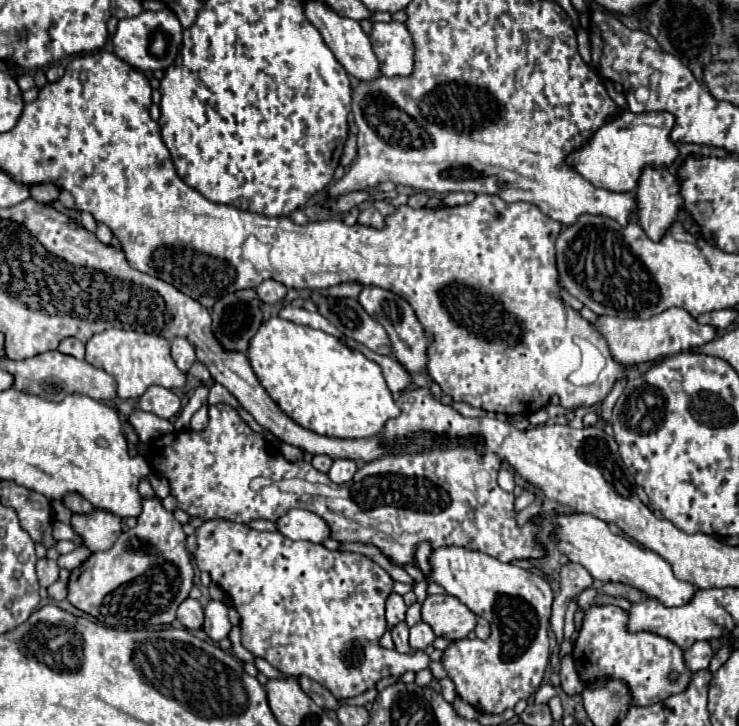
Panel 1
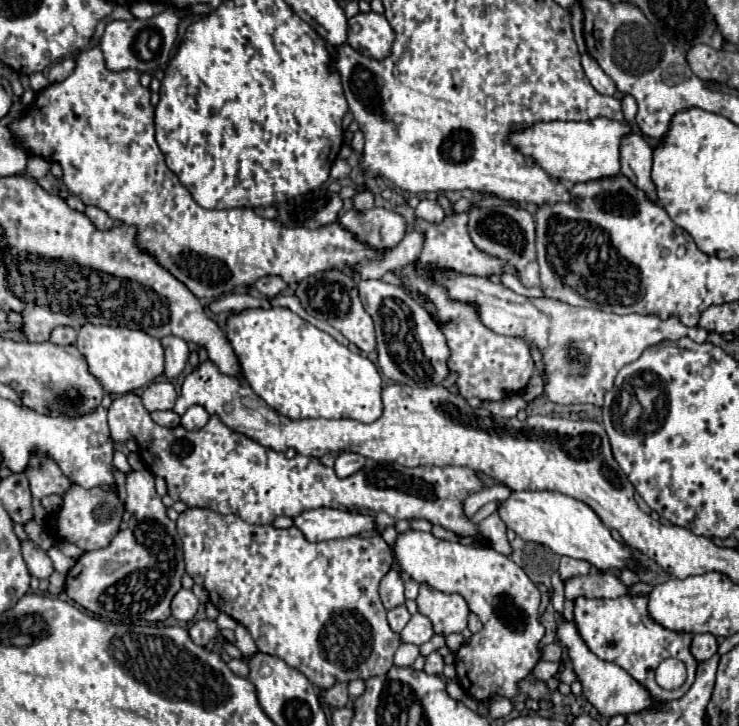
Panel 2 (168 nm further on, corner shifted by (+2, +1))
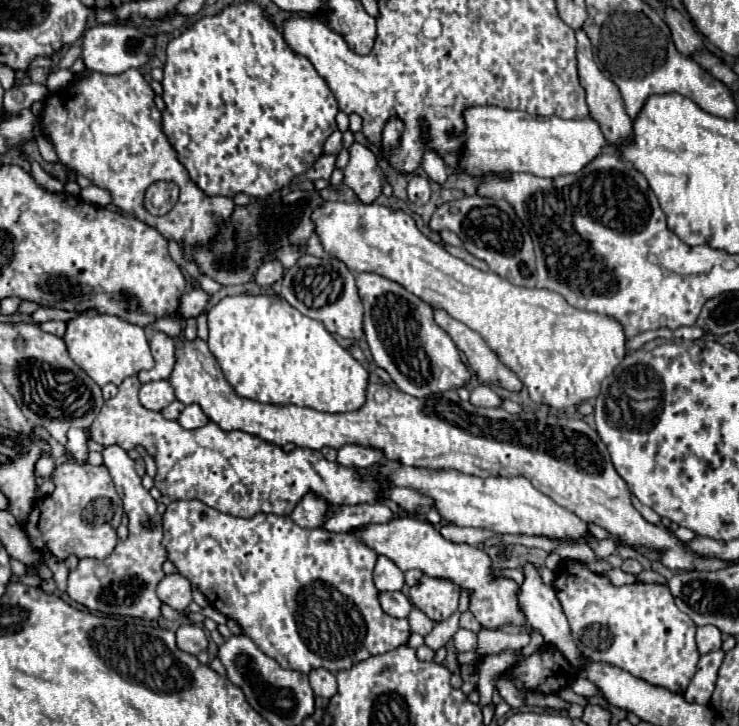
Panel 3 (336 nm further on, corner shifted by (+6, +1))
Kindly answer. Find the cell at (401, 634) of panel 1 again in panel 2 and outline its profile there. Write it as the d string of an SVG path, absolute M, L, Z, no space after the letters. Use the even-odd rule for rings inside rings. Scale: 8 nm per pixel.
M397 606L397 608L391 608L387 612L387 620L389 620L389 626L395 630L395 632L401 632L405 628L405 624L409 622L409 612L405 606Z

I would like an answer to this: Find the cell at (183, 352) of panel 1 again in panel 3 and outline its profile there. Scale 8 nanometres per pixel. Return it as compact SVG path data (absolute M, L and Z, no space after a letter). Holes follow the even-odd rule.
M155 332L151 338L151 352L155 358L155 366L151 370L139 372L139 382L151 382L151 380L169 380L173 368L175 368L175 342L165 332Z

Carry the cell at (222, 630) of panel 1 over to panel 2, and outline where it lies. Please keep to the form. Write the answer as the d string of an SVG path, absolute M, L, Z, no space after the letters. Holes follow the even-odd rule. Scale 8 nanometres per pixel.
M207 618L195 622L195 624L189 628L191 640L193 640L195 644L199 644L199 646L205 646L205 644L211 642L217 634L219 634L219 628L217 628L215 620L207 620Z

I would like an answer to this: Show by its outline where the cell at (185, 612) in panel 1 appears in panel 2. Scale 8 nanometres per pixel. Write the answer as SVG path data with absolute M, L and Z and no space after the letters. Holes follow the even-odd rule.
M181 588L181 590L173 596L171 614L173 614L177 620L189 622L189 620L195 616L197 608L199 608L199 600L197 600L197 596L195 596L191 590Z

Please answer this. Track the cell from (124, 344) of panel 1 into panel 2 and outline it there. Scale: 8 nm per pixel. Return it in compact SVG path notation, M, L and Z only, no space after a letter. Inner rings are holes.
M83 324L77 330L75 346L87 358L89 372L101 382L107 394L121 396L139 390L163 374L163 346L157 338L141 330Z

